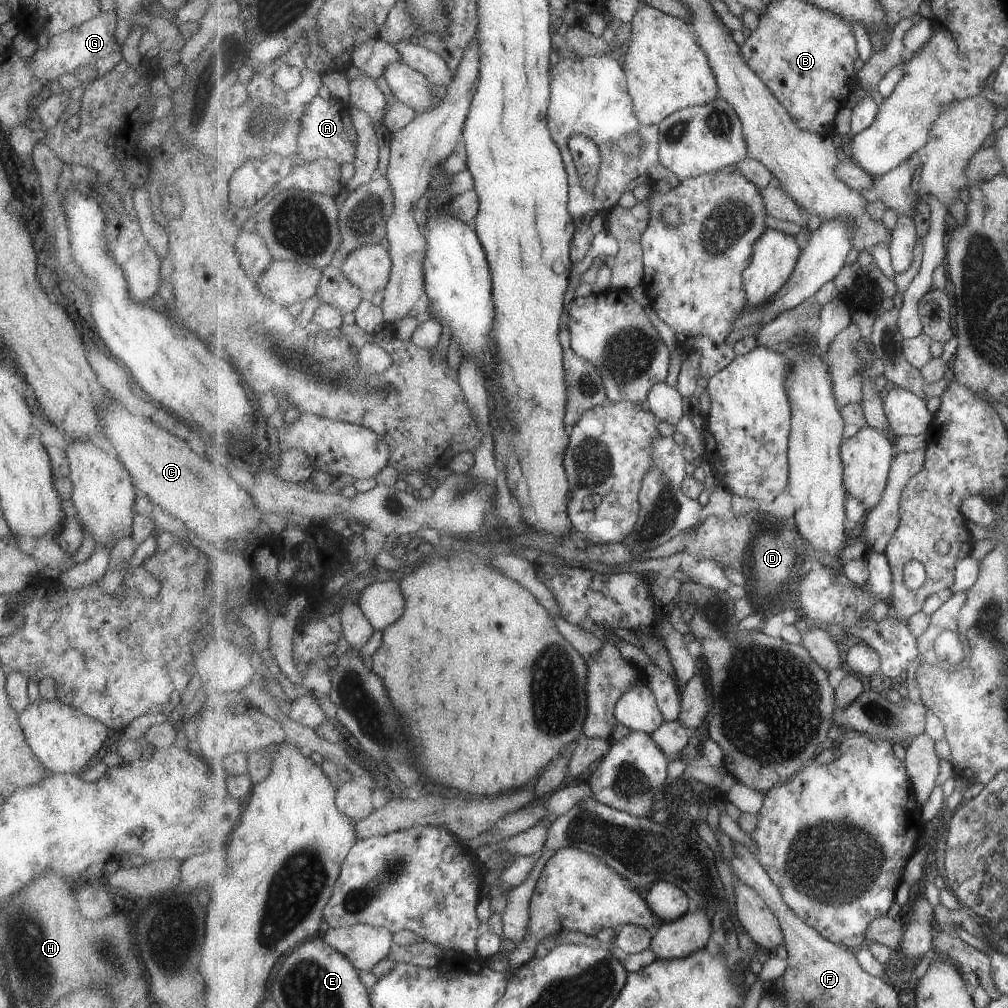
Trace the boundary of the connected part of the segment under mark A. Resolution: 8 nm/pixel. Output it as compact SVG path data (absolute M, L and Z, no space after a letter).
M317 96L305 114L301 117L300 133L298 136L299 152L303 153L303 160L333 159L342 166L356 161L359 137L357 126L352 119L353 107L338 97L326 99Z

